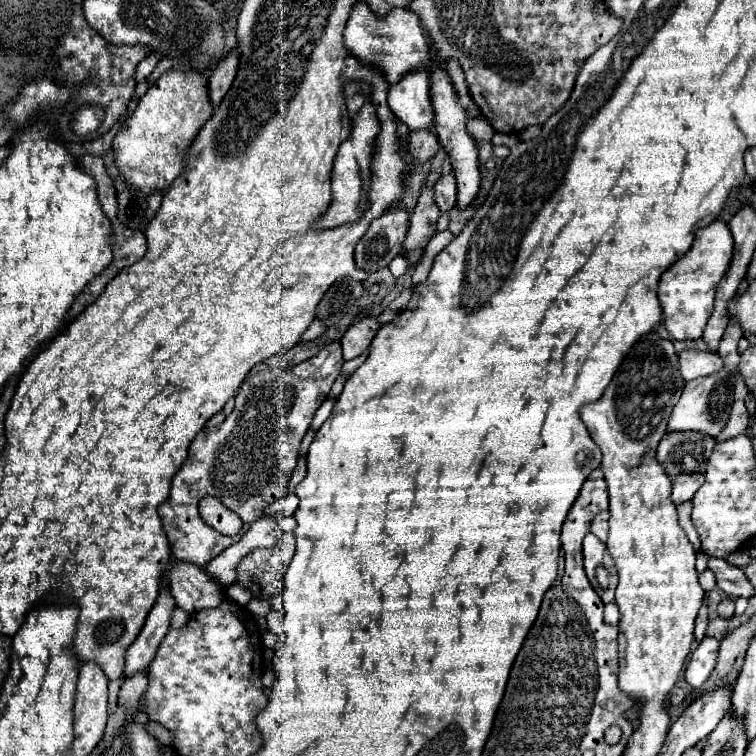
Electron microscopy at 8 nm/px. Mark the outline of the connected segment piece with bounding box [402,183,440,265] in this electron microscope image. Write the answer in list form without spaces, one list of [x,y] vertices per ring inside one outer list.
[[[426,183],[422,187],[414,213],[410,217],[410,229],[404,241],[404,249],[402,249],[402,253],[410,259],[412,265],[420,261],[428,239],[434,235],[434,225],[438,217],[440,217],[440,209],[434,203],[434,185]]]

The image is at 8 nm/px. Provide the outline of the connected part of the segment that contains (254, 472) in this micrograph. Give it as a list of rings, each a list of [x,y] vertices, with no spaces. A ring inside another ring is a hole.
[[[340,341],[322,347],[314,357],[286,369],[278,379],[274,371],[260,371],[246,375],[234,397],[234,411],[214,429],[200,431],[190,449],[188,459],[172,479],[168,501],[158,507],[164,531],[168,533],[172,555],[180,561],[208,563],[218,557],[226,547],[236,543],[254,523],[264,509],[288,495],[288,479],[298,463],[298,447],[304,439],[316,409],[328,397],[332,383],[342,369]],[[324,351],[324,353],[322,353]],[[296,397],[296,405],[284,405]],[[204,495],[218,497],[242,521],[242,529],[234,537],[218,533],[206,525],[198,513],[198,501]]]

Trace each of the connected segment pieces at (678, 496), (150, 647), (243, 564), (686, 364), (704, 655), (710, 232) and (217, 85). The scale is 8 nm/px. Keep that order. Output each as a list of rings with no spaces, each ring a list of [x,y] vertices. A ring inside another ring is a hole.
[[[664,435],[658,449],[656,459],[660,459],[660,465],[664,467],[668,479],[672,481],[672,503],[680,505],[684,501],[690,501],[692,495],[698,491],[698,487],[704,483],[704,471],[708,457],[714,449],[716,441],[708,439],[706,435]]]
[[[162,581],[162,593],[150,611],[144,629],[140,631],[138,639],[130,645],[126,651],[126,667],[124,667],[124,677],[134,677],[136,673],[142,673],[148,669],[148,663],[154,659],[156,649],[164,635],[170,629],[170,613],[174,609],[174,601],[170,599],[168,591],[164,591],[164,581]]]
[[[282,533],[270,549],[258,547],[236,565],[236,583],[256,599],[272,599],[282,593],[284,575],[294,555],[294,535]]]
[[[684,349],[680,353],[680,371],[686,381],[708,377],[722,369],[722,359],[718,353],[700,351],[700,349]]]
[[[704,637],[700,641],[700,645],[696,647],[696,651],[690,655],[688,667],[686,667],[686,681],[692,687],[702,687],[710,673],[716,667],[716,659],[718,659],[718,649],[720,649],[720,641],[714,637]]]
[[[714,221],[708,227],[700,229],[694,239],[694,247],[678,259],[660,279],[658,299],[664,311],[664,325],[670,335],[678,341],[700,339],[706,323],[714,311],[714,295],[722,277],[728,273],[734,255],[734,239],[724,221]]]
[[[228,53],[224,63],[220,63],[220,67],[216,67],[212,71],[212,75],[208,79],[208,97],[214,107],[218,107],[222,97],[228,93],[234,77],[236,77],[236,69],[238,69],[238,55]]]

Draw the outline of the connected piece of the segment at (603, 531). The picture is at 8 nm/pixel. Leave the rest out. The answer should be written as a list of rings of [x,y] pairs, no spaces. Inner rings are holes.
[[[602,511],[602,513],[596,515],[596,519],[592,521],[592,533],[600,541],[606,541],[608,539],[608,511]]]

